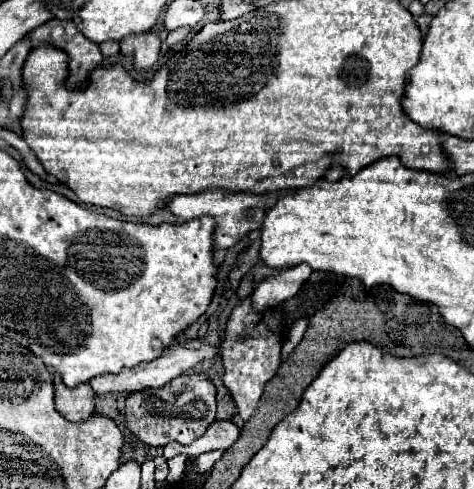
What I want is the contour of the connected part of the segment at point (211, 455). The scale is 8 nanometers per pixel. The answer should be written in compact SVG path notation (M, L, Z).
M211 450L207 454L201 454L195 458L195 466L199 468L199 472L209 472L213 468L213 462L219 460L223 456L223 450Z

